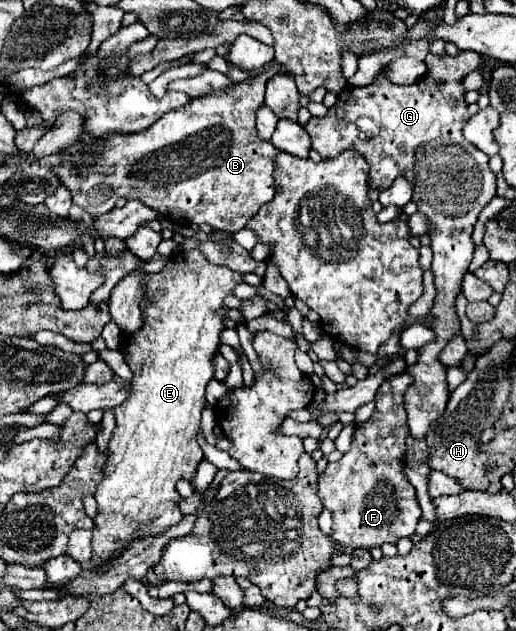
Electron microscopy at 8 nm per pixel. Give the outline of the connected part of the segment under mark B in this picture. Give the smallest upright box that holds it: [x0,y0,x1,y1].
[53,64,287,234]

